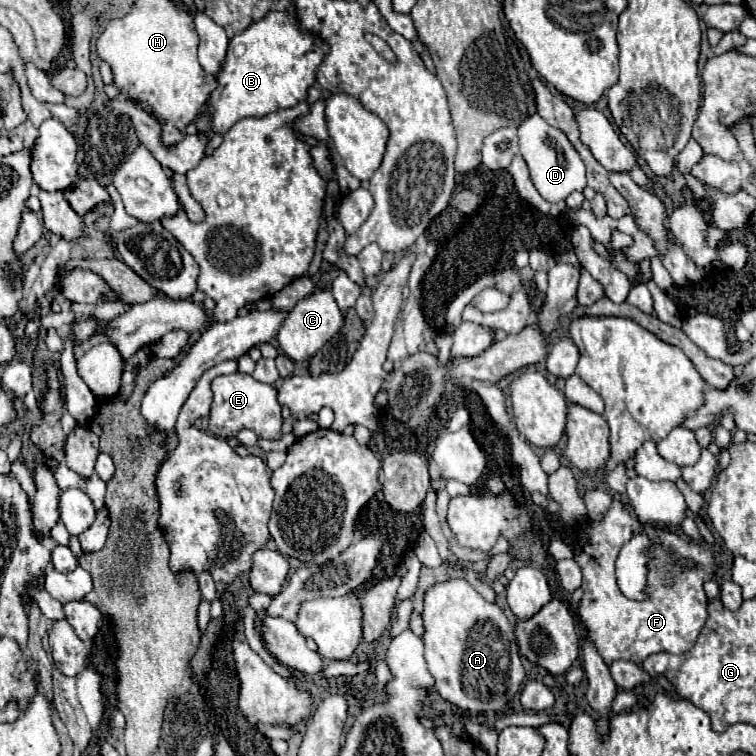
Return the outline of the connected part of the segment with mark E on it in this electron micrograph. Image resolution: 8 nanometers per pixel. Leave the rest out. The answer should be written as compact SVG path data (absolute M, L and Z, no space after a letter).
M231 373L213 379L213 403L211 403L211 417L209 417L209 431L217 437L231 439L241 429L255 431L261 439L281 439L281 405L277 401L277 389L273 385L261 383L247 373Z

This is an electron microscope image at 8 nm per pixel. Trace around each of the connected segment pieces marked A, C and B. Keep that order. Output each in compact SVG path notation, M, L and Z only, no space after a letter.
M447 579L441 583L431 585L425 591L425 609L423 609L423 621L425 621L425 661L429 667L429 673L435 677L435 689L437 693L461 707L469 713L497 713L501 711L513 695L519 691L521 681L525 677L523 663L519 659L519 649L515 641L515 631L509 619L505 617L503 609L497 603L485 601L465 579Z
M317 291L305 299L301 299L291 309L287 321L281 325L281 329L277 333L277 343L289 359L301 363L301 361L311 359L341 327L343 327L343 315L341 315L339 307L335 305L331 291Z
M287 11L267 13L267 17L253 21L251 27L247 27L243 33L235 35L229 41L223 65L215 75L217 89L209 95L207 109L201 109L193 121L197 133L207 135L209 131L213 131L217 135L225 135L237 121L245 117L265 117L269 113L275 113L277 109L287 109L297 105L299 101L305 101L307 89L315 83L315 69L325 55L327 45L319 45L319 41L315 41L315 37L307 37L307 33L299 33L299 21L295 21L295 15Z

